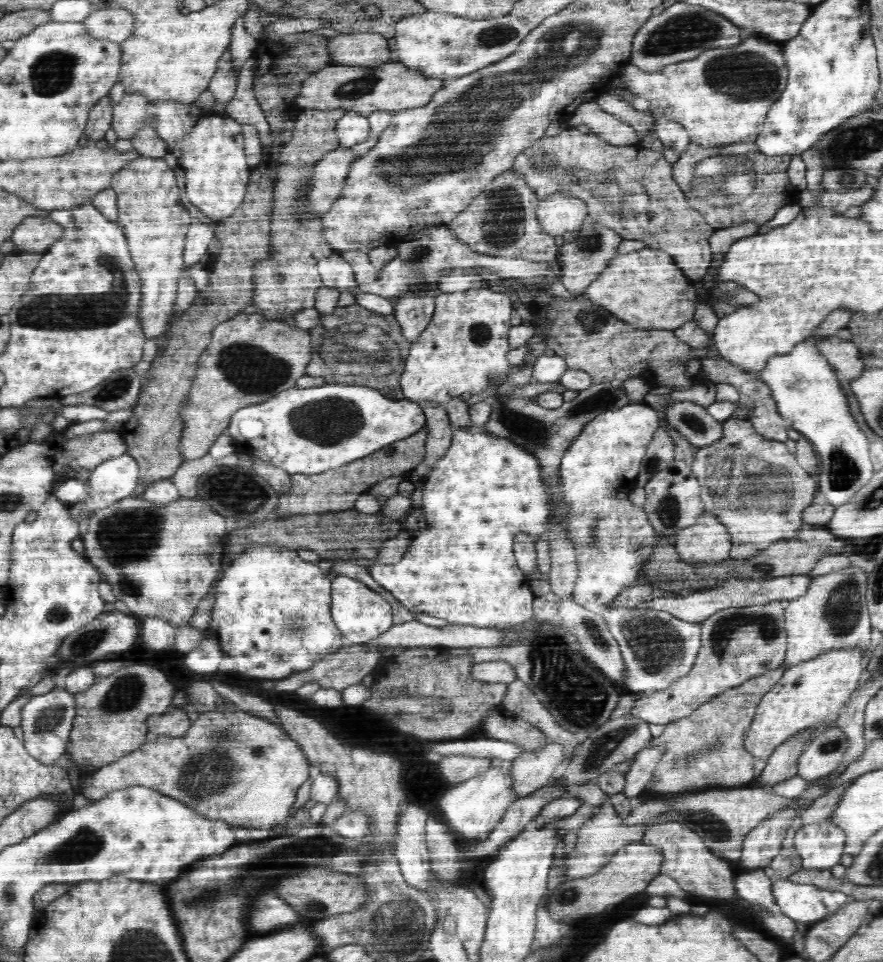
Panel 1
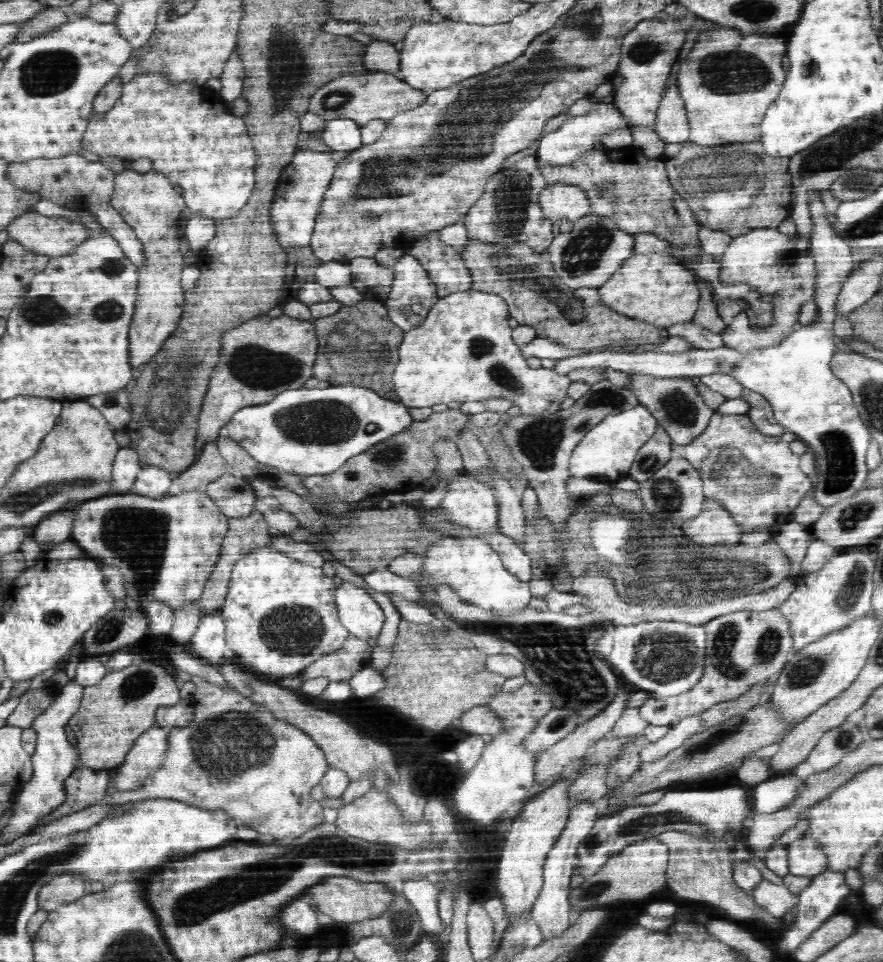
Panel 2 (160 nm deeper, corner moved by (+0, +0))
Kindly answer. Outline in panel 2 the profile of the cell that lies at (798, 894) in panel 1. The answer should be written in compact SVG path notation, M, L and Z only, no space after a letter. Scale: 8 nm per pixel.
M762 879L750 894L757 906L776 918L783 918L786 913L794 912L798 901L801 901L801 896L794 895L786 886L776 886L766 879Z

